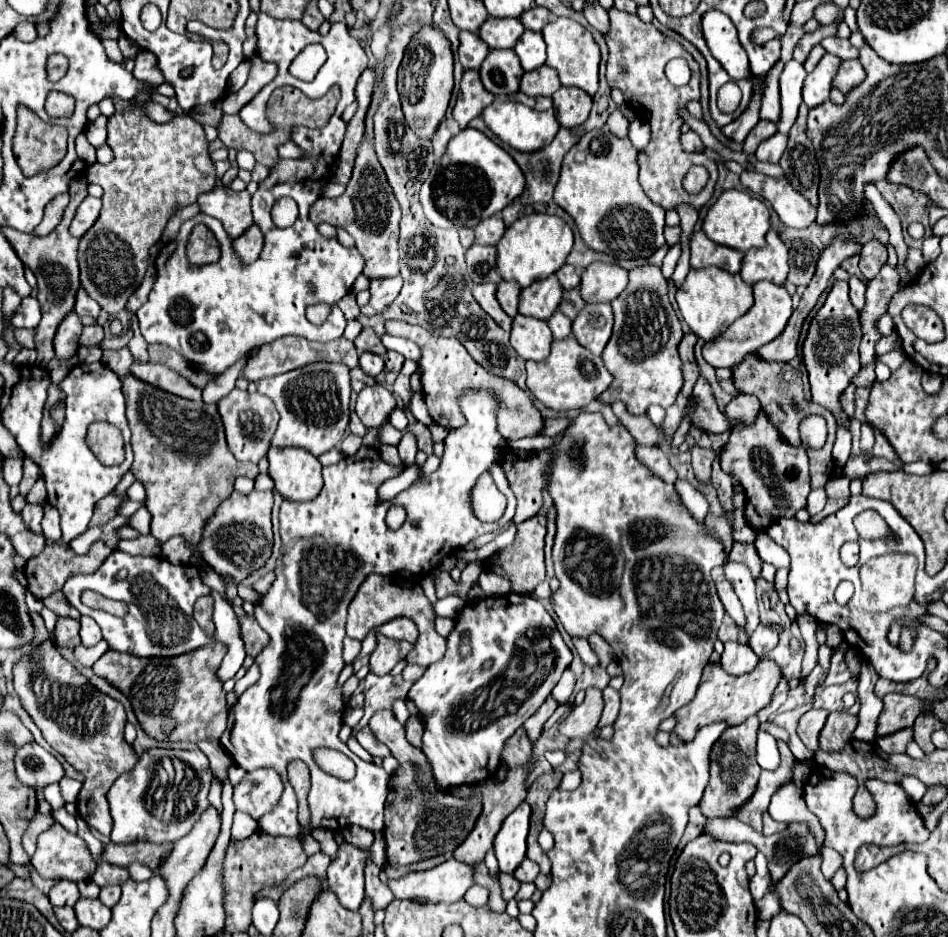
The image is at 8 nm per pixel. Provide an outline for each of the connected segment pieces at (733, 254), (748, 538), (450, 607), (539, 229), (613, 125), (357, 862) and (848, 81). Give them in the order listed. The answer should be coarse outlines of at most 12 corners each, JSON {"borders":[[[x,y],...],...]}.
{"borders":[[[692,233],[692,269],[740,273],[744,253]],[[746,525],[732,532],[732,540],[739,543],[754,543],[756,535]],[[450,597],[434,603],[436,617],[454,619],[464,599]],[[524,215],[496,245],[504,281],[528,287],[566,263],[564,219]],[[620,109],[610,115],[606,127],[616,137],[628,135],[630,121]],[[382,833],[368,851],[344,843],[328,867],[328,889],[358,911],[366,857],[386,861]],[[858,59],[844,61],[834,87],[848,93],[864,79]]]}

